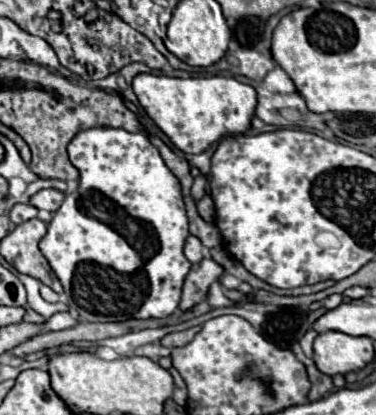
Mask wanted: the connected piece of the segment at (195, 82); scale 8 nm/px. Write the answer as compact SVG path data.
M138 74L132 88L146 114L184 154L200 154L228 134L244 134L256 108L256 90L230 76L170 78L164 74Z

